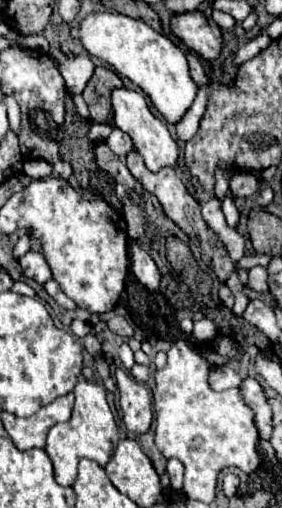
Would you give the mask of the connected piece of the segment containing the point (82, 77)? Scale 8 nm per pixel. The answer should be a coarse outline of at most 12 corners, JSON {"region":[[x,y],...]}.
{"region":[[49,56],[69,94],[81,94],[95,70],[89,56]]}

